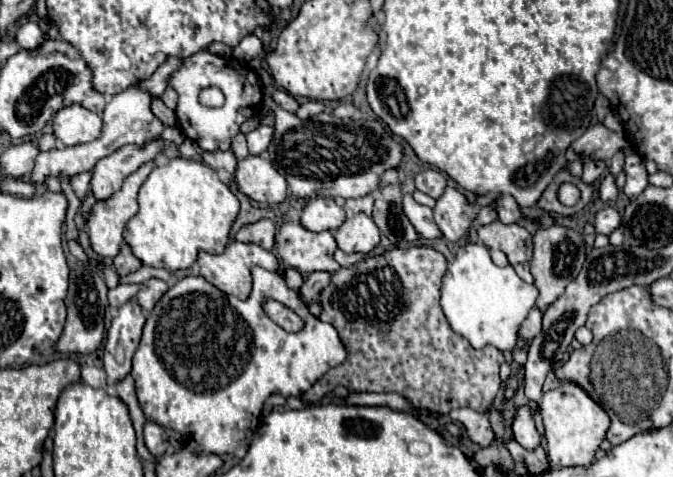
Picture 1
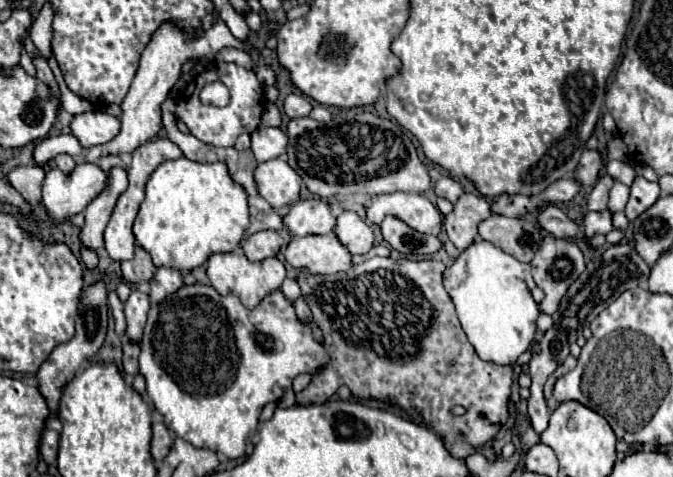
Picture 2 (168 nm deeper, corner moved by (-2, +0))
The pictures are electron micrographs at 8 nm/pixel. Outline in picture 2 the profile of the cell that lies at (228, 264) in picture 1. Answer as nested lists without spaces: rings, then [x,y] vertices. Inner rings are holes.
[[[239,251],[217,253],[217,255],[209,257],[207,277],[209,277],[209,281],[211,281],[211,285],[215,287],[217,293],[237,295],[247,309],[255,309],[261,303],[263,297],[267,297],[269,293],[275,293],[275,291],[281,289],[281,283],[285,281],[285,265],[277,257],[265,259],[265,261],[259,261],[259,263],[251,263]]]

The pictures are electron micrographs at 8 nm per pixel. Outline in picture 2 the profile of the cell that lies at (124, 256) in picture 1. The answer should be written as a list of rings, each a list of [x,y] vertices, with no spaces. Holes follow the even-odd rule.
[[[137,245],[135,249],[135,257],[131,261],[123,261],[121,263],[121,271],[123,271],[123,279],[131,285],[143,285],[149,283],[153,273],[155,273],[155,265],[149,257],[149,253]]]

